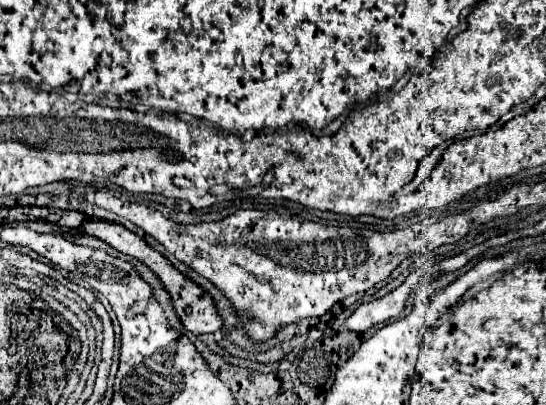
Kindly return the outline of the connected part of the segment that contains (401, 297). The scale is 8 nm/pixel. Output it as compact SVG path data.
M408 287L404 289L394 289L392 293L372 301L372 303L364 303L360 305L348 319L346 319L346 327L350 331L356 331L356 333L362 333L366 329L370 329L372 325L376 323L382 323L382 321L388 321L388 319L394 319L398 317L404 307L406 307L406 299L408 299Z

